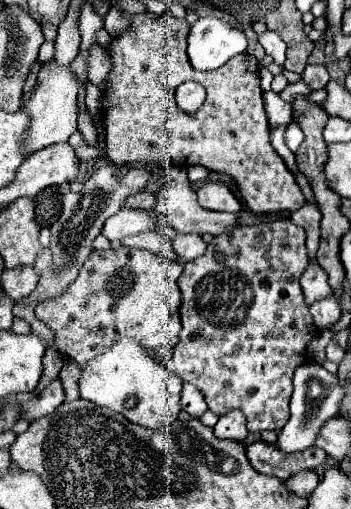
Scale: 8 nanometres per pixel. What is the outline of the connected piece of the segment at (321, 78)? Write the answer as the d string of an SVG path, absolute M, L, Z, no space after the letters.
M307 64L305 72L301 74L303 82L307 82L313 90L319 90L319 88L325 88L327 82L329 82L329 74L327 74L327 68L325 66L319 66L319 64Z

